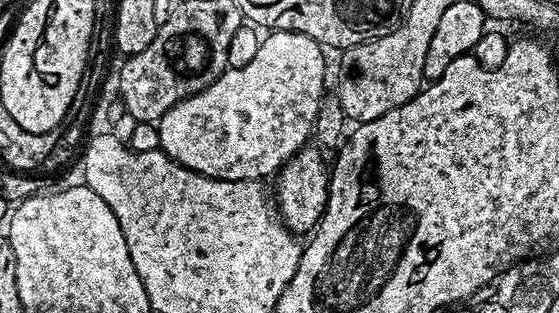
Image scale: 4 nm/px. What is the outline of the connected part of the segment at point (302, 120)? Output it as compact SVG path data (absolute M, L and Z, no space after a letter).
M272 31L264 34L257 53L253 56L253 61L249 61L249 65L228 67L220 79L213 81L213 85L209 85L201 93L173 105L173 109L169 109L169 113L165 113L159 118L157 124L157 130L159 130L158 150L164 151L166 155L173 157L173 161L177 161L205 177L213 177L221 181L245 181L246 179L263 181L266 180L266 175L274 176L279 168L288 163L301 148L308 146L309 140L312 138L315 129L315 118L319 112L319 106L323 104L325 98L323 82L327 79L327 59L323 55L326 55L324 47L317 41L313 41L313 37L305 37L305 33Z

